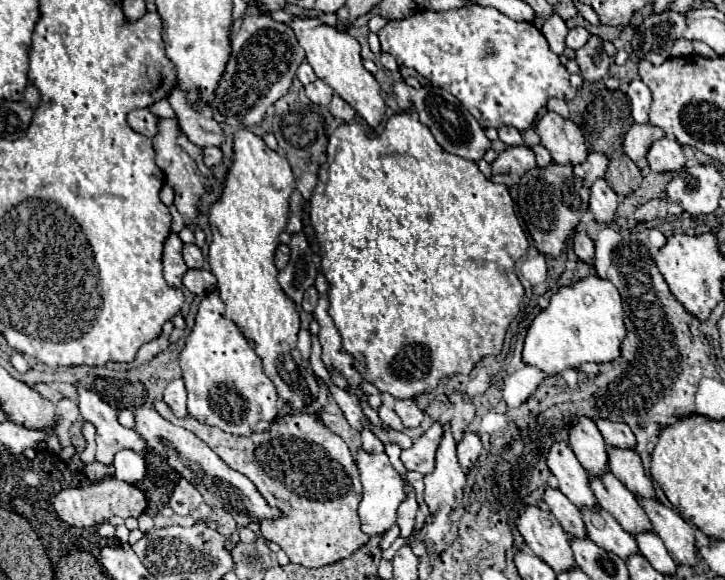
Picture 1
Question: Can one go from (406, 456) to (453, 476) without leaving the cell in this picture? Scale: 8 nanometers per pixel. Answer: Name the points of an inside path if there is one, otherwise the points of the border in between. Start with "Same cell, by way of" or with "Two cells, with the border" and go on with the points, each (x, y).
Two cells, with the border (424, 475), (430, 474), (434, 470), (436, 464), (436, 453), (439, 444), (441, 443), (442, 435), (444, 434), (444, 422)

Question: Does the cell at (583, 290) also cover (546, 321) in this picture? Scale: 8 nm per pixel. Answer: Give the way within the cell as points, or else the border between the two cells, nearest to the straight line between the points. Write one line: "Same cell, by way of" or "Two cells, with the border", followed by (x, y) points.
Same cell, by way of (571, 315)

